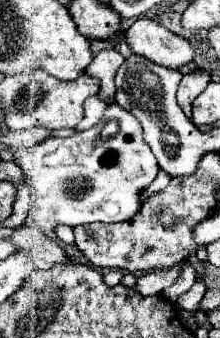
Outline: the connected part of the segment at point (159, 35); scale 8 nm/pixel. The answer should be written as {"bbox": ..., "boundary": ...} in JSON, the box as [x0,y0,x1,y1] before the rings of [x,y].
{"bbox":[125,19,195,69],"boundary":[[[137,19],[125,31],[125,43],[135,55],[169,69],[191,63],[195,55],[193,47],[183,37],[165,29],[155,19]]]}

